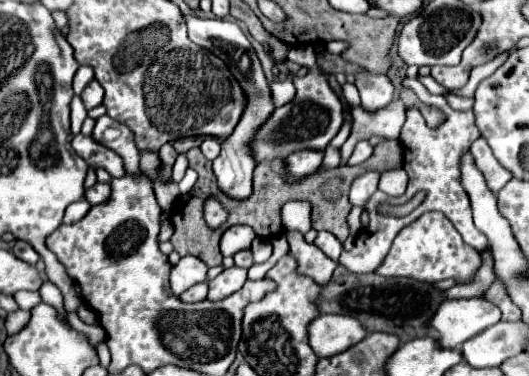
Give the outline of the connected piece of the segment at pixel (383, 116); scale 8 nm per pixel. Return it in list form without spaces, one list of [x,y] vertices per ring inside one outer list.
[[[402,101],[390,103],[388,107],[376,111],[368,111],[362,105],[352,105],[352,115],[354,115],[354,125],[349,138],[341,147],[341,165],[346,165],[358,142],[369,140],[373,136],[398,137],[406,121],[406,109]]]

